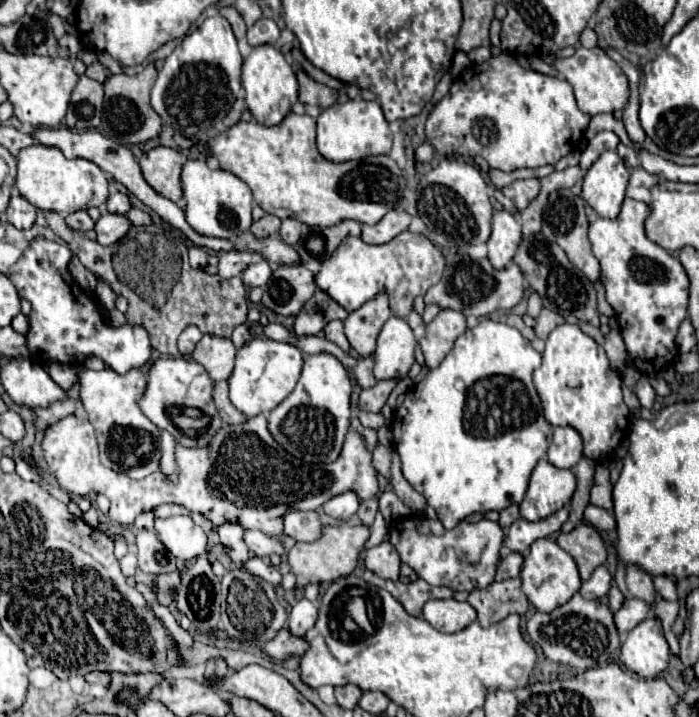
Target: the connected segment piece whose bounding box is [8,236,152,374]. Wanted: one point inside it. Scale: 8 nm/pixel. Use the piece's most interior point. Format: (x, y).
(66, 326)

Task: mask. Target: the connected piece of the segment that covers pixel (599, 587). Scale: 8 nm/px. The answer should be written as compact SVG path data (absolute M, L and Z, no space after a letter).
M598 566L594 570L594 574L590 576L590 580L586 580L580 588L580 594L586 598L586 600L598 600L602 596L608 594L612 586L612 576L610 572L604 568L604 566Z

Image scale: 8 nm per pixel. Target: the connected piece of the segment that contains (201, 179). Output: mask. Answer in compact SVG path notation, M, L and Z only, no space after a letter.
M188 160L182 168L182 190L186 198L186 220L204 236L232 238L252 226L252 192L232 172L222 168L210 170L204 160Z

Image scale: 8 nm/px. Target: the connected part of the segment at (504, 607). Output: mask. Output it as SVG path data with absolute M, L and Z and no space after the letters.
M510 578L506 582L494 582L484 590L474 590L468 596L468 604L476 610L482 628L488 628L508 614L524 616L530 608L528 598L520 590L520 578Z

